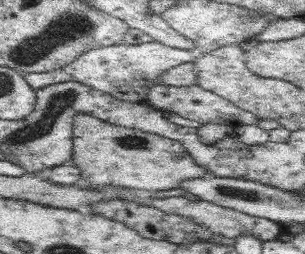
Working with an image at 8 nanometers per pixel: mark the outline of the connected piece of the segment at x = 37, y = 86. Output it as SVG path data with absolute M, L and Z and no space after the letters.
M152 40L138 45L121 43L91 49L61 69L46 73L21 73L21 77L34 92L59 82L77 82L125 101L146 103L146 91L159 83L163 72L192 61L189 51L172 49Z

